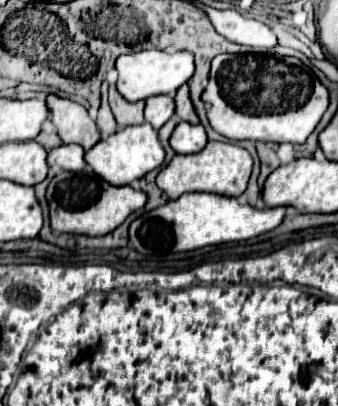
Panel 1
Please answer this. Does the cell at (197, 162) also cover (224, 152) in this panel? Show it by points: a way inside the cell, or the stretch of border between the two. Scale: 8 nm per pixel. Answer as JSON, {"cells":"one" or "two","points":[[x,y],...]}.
{"cells":"one","points":[[210,157]]}

